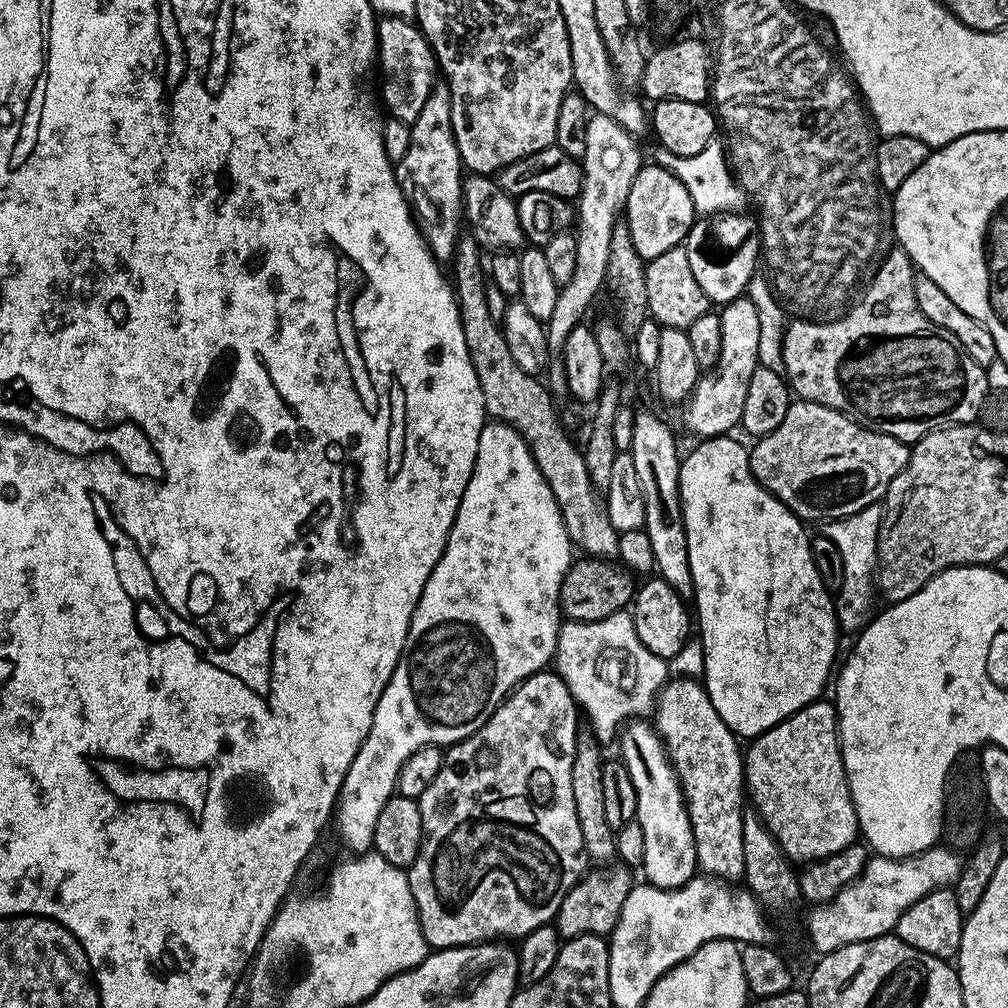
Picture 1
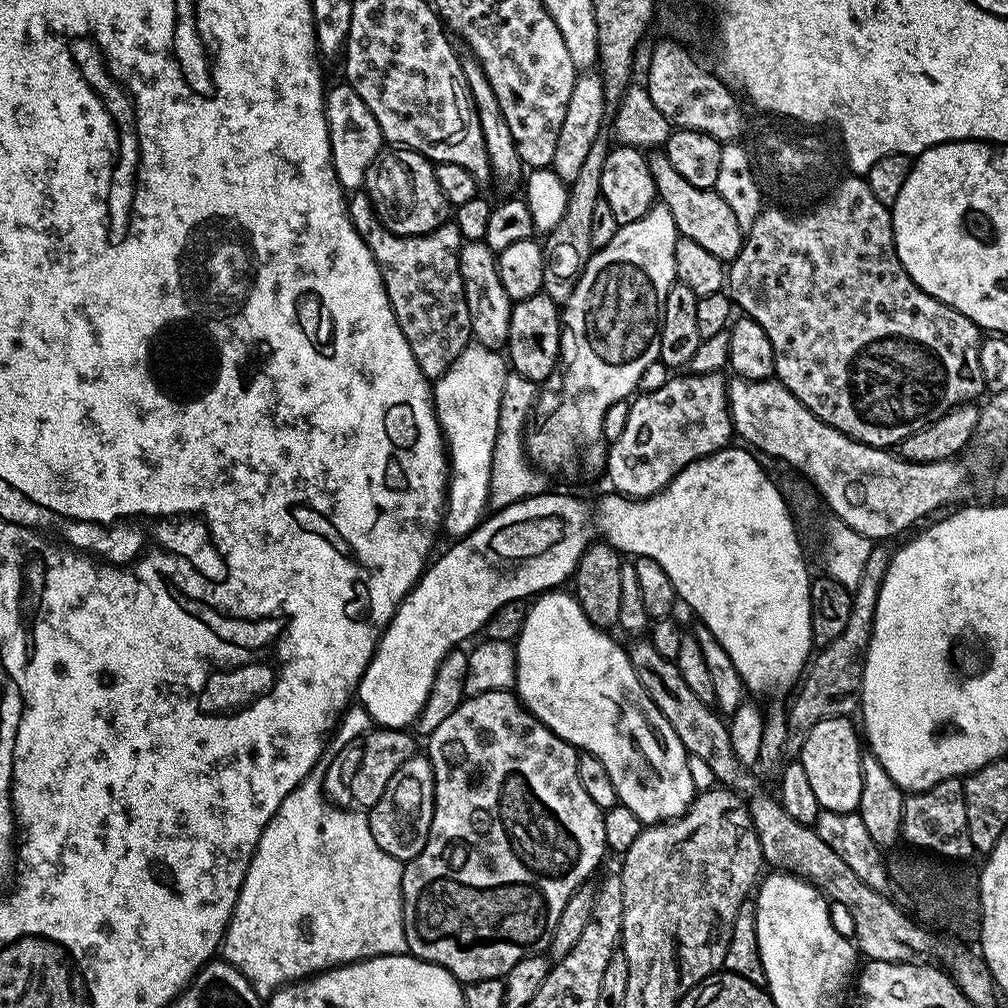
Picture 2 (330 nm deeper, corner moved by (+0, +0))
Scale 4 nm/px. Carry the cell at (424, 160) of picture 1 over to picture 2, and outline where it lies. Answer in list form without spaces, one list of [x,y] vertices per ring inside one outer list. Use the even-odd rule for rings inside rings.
[[[364,190],[351,193],[348,216],[384,274],[386,294],[398,318],[398,326],[402,326],[402,334],[406,334],[422,374],[434,382],[446,374],[454,358],[458,358],[473,339],[468,299],[460,273],[462,239],[458,226],[449,222],[425,236],[399,236],[382,226]]]

